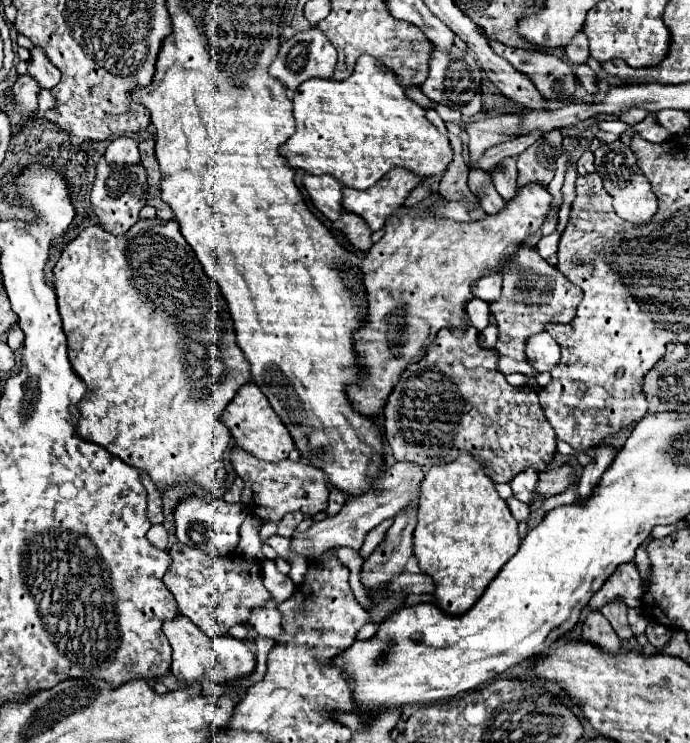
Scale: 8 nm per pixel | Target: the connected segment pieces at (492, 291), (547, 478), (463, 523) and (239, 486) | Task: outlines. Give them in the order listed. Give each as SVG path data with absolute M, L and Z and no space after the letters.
M491 273L491 275L485 275L481 277L473 287L471 287L473 295L483 299L483 301L493 301L495 297L499 297L501 293L501 275L499 273Z
M563 465L553 471L547 469L545 473L539 473L539 481L535 485L535 499L563 493L573 481L575 481L575 469L569 465Z
M469 453L457 457L451 463L443 463L427 469L427 475L421 485L419 507L417 507L413 555L417 557L421 573L433 577L437 587L433 595L443 613L463 615L465 611L469 611L483 595L487 585L503 569L503 565L519 551L519 545L521 539L517 533L517 521L513 519L507 503L495 493L495 485L483 473L483 465L479 465Z
M235 479L231 489L225 493L225 501L227 503L241 503L241 491L243 491L243 481Z

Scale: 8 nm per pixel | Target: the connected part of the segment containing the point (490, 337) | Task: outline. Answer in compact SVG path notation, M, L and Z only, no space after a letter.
M495 325L485 327L479 333L479 345L483 345L483 349L495 349L495 337L499 335L499 331L495 329Z

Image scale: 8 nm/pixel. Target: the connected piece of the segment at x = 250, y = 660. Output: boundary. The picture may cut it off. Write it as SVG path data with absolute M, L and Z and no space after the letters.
M179 615L175 621L167 621L167 625L163 625L163 633L173 649L171 673L175 675L175 679L185 685L201 683L203 695L207 697L215 699L227 695L229 691L235 691L235 681L249 677L255 669L255 657L249 643L233 637L221 637L213 641L205 633L199 633L199 627L183 615Z

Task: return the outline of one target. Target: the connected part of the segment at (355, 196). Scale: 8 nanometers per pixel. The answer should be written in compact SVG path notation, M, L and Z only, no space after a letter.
M391 169L387 177L379 179L367 191L355 191L343 187L343 211L355 213L365 219L371 231L385 225L385 219L395 213L407 199L407 195L419 185L419 177L411 177L407 169Z

